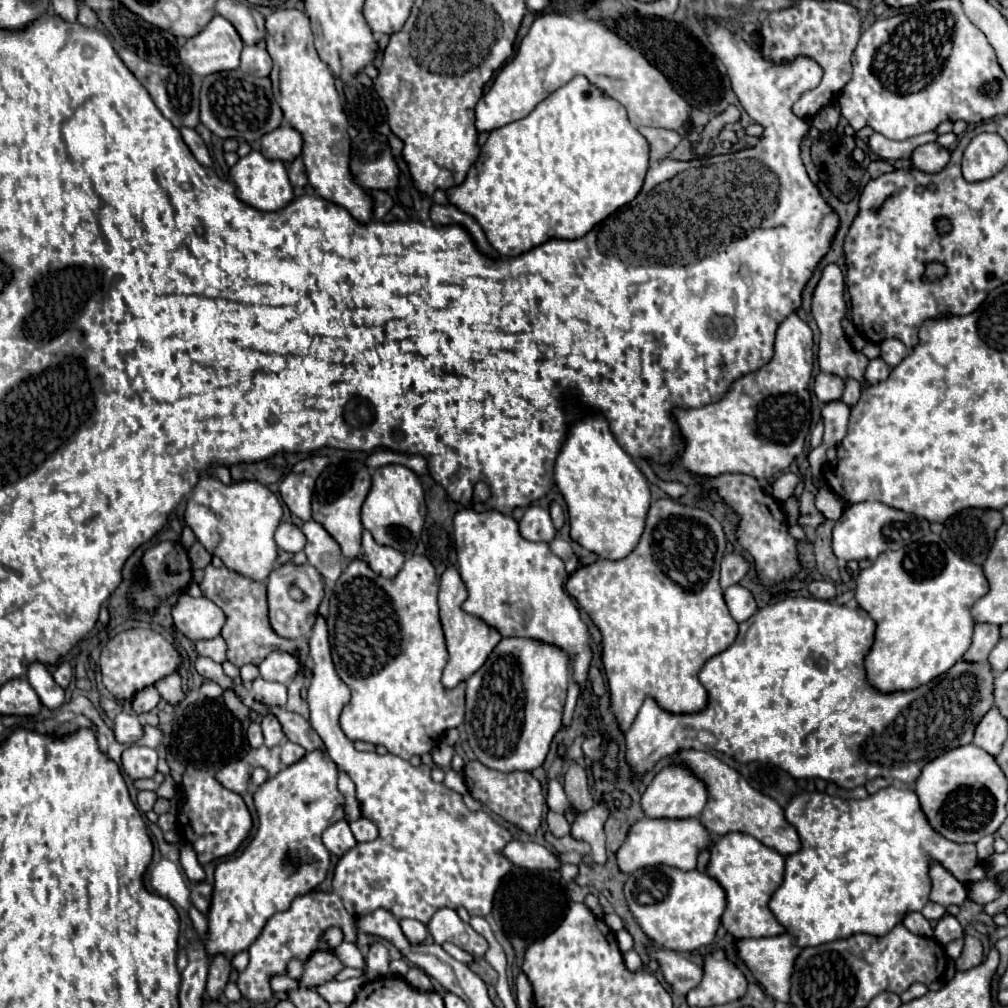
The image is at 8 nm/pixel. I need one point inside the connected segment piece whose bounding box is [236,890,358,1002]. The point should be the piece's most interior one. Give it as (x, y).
(296, 932)

